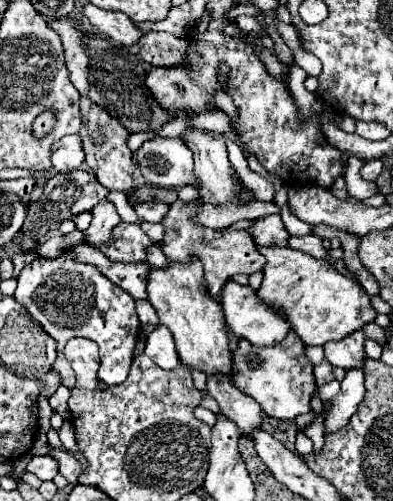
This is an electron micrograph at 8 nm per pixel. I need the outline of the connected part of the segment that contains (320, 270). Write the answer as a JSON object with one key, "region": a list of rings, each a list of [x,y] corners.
{"region":[[[259,247],[259,251],[265,255],[267,263],[257,297],[267,307],[283,313],[291,329],[305,345],[325,345],[327,341],[337,341],[361,329],[377,315],[361,285],[337,273],[329,261],[309,257],[289,247]]]}

